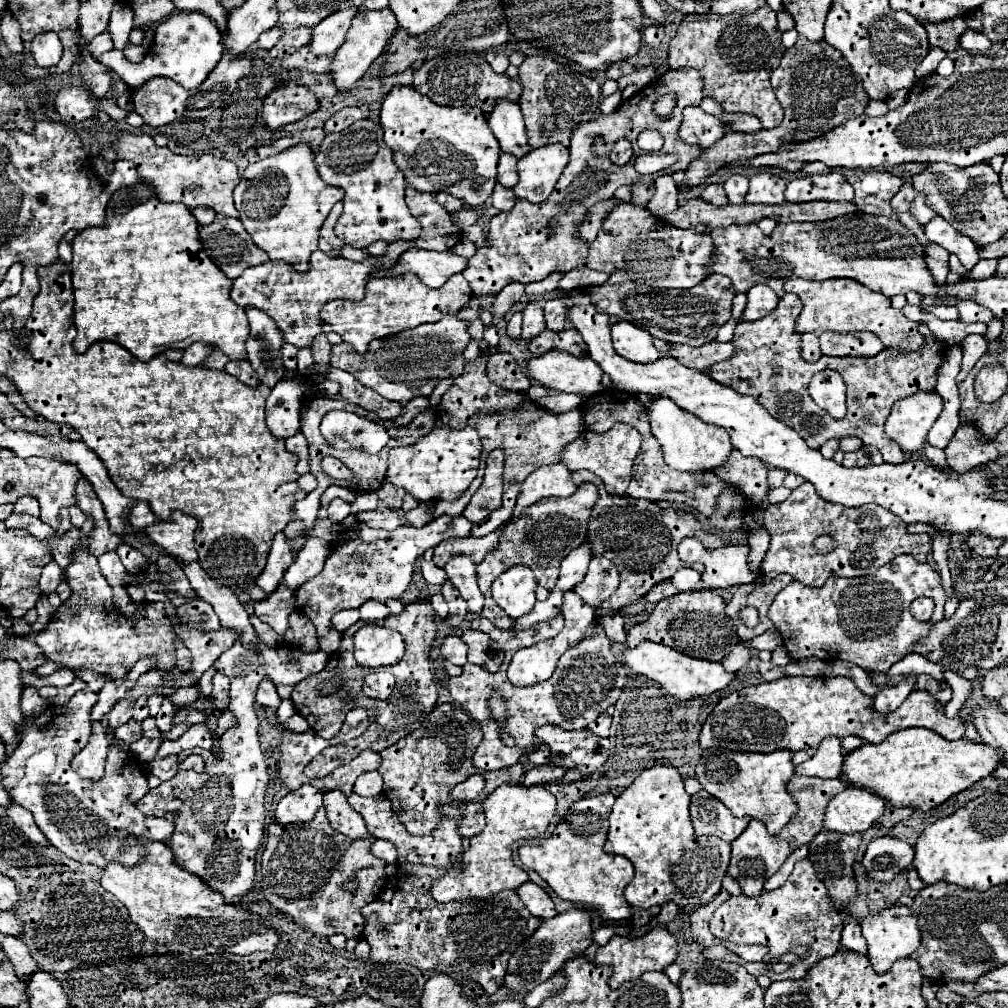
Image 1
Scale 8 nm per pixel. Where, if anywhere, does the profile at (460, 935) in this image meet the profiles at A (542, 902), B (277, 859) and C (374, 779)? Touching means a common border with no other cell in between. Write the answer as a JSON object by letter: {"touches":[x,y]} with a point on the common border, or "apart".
{"A":{"touches":[526,907]},"B":{"touches":[363,916]},"C":{"touches":[366,796]}}

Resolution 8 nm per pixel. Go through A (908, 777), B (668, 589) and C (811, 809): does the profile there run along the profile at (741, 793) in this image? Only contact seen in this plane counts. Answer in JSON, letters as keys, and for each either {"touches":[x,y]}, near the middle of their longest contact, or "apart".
{"A":"apart","B":"apart","C":{"touches":[789,820]}}

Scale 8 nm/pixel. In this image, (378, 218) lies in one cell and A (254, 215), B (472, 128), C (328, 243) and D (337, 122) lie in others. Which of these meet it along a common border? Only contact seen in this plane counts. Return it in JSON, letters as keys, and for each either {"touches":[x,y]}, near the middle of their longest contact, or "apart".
{"A":{"touches":[326,181]},"B":{"touches":[392,154]},"C":{"touches":[335,224]},"D":{"touches":[347,127]}}

